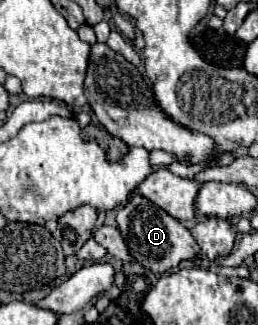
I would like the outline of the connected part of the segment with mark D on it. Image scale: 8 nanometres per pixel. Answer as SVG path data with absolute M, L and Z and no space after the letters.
M137 192L131 194L129 202L119 210L117 224L119 224L119 230L121 230L121 234L123 234L125 242L127 242L129 252L133 254L133 258L139 264L143 264L145 268L149 268L151 272L173 270L181 262L201 256L201 248L197 246L191 230L185 228L173 216L169 216L163 208L149 202L145 196L141 196Z

